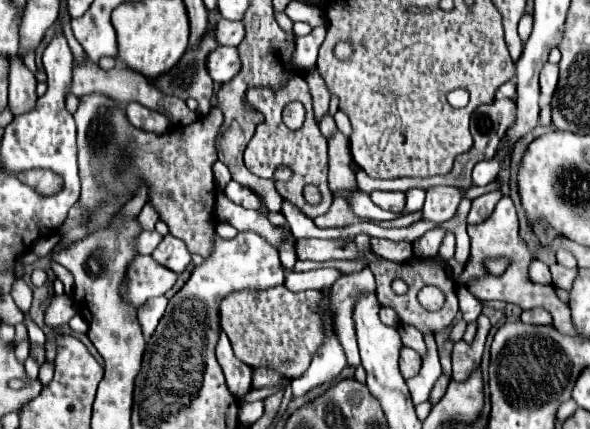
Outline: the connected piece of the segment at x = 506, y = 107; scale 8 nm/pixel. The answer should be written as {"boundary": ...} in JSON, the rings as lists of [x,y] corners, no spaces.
{"boundary":[[[496,98],[494,104],[486,104],[474,110],[470,120],[470,132],[474,146],[464,152],[470,156],[470,168],[480,160],[490,160],[496,154],[498,142],[506,130],[516,122],[516,102],[510,98]]]}

